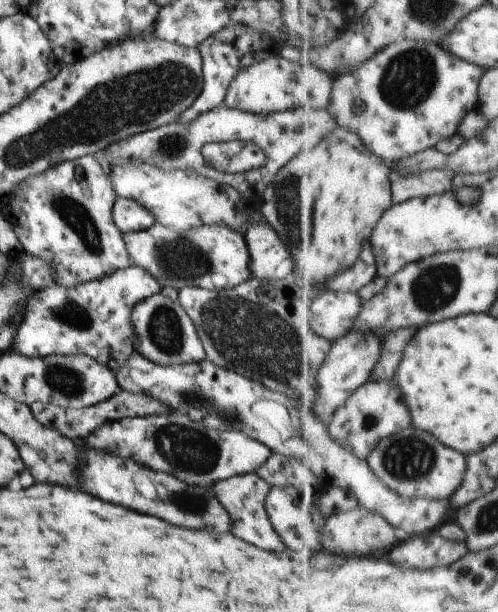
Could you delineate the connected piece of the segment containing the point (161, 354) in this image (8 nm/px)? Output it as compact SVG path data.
M160 292L151 295L146 301L139 301L129 313L134 325L134 349L146 359L161 365L184 366L201 362L206 358L196 327L186 315L179 300L172 301Z

